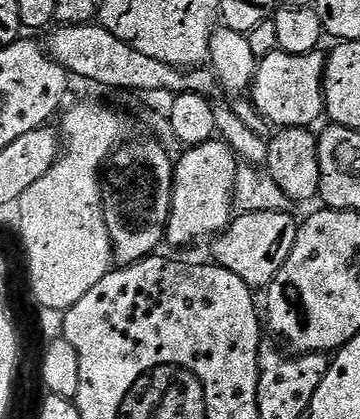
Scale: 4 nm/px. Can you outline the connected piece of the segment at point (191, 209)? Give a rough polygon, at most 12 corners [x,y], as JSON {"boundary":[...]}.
{"boundary":[[191,145],[174,167],[166,241],[230,224],[237,154]]}

